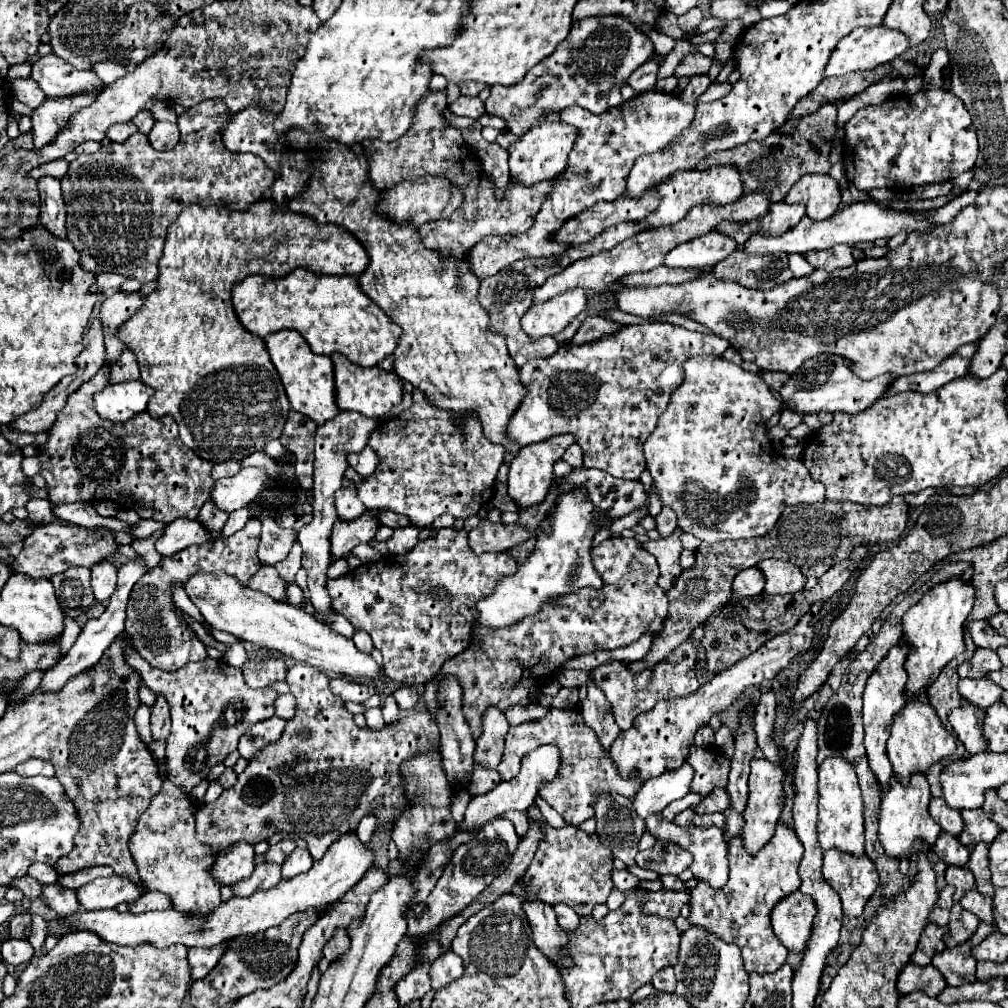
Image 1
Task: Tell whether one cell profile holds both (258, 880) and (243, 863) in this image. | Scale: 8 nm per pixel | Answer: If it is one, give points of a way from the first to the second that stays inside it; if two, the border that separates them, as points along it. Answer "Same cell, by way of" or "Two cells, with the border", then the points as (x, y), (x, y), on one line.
Two cells, with the border (231, 887), (233, 885), (237, 885), (238, 882), (246, 881), (246, 878), (250, 878), (252, 872), (254, 871), (255, 865)

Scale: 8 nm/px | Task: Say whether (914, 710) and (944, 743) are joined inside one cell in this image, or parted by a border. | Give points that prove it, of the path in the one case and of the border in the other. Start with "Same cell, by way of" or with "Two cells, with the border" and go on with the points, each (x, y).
Same cell, by way of (933, 738)

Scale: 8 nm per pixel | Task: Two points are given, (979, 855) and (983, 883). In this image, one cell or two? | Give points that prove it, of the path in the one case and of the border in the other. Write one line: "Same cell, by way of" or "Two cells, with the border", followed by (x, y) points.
Same cell, by way of (978, 869)

